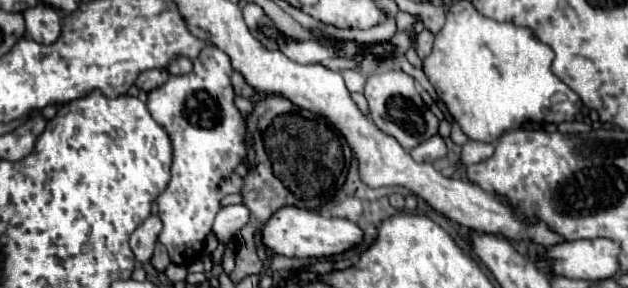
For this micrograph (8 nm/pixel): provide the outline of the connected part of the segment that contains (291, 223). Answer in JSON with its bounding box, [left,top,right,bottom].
[262,206,364,258]

